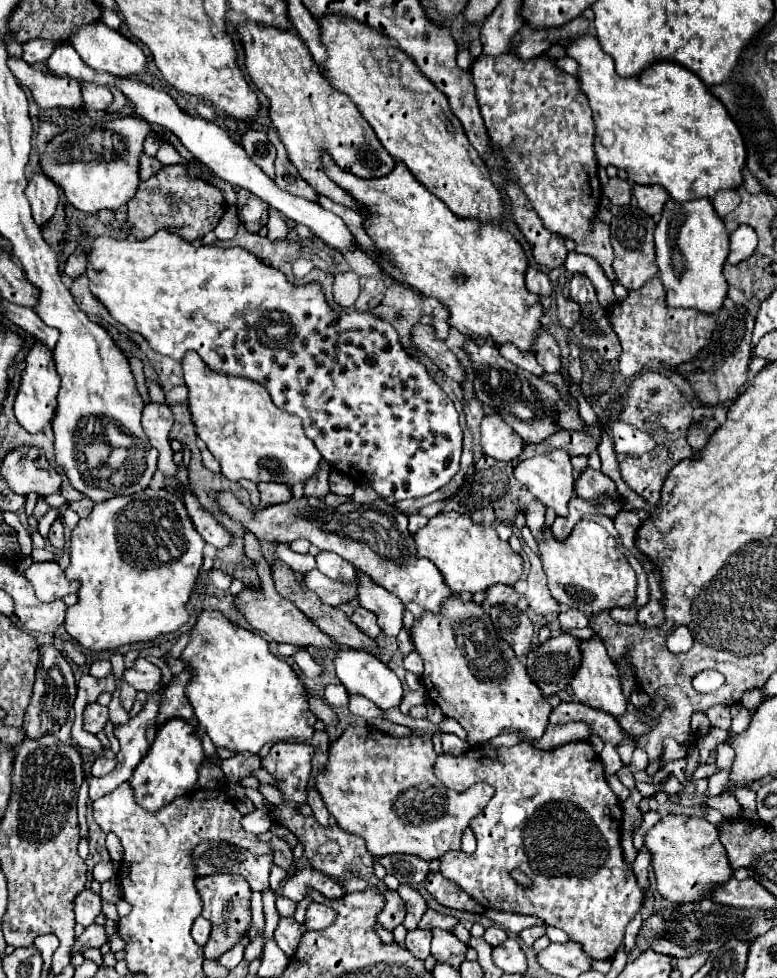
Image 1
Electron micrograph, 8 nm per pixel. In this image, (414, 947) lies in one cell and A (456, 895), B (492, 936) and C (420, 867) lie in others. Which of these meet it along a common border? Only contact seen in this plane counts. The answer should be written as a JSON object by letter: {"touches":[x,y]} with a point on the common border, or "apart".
{"A":"apart","B":"apart","C":"apart"}

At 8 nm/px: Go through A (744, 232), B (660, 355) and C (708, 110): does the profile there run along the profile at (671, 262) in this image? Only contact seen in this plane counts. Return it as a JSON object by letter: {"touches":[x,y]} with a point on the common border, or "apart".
{"A":{"touches":[729,248]},"B":{"touches":[678,306]},"C":{"touches":[689,199]}}

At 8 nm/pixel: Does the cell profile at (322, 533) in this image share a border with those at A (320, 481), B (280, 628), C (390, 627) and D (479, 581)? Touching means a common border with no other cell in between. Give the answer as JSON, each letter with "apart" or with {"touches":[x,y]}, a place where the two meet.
{"A":{"touches":[313,496]},"B":{"touches":[253,533]},"C":{"touches":[381,585]},"D":{"touches":[432,563]}}

